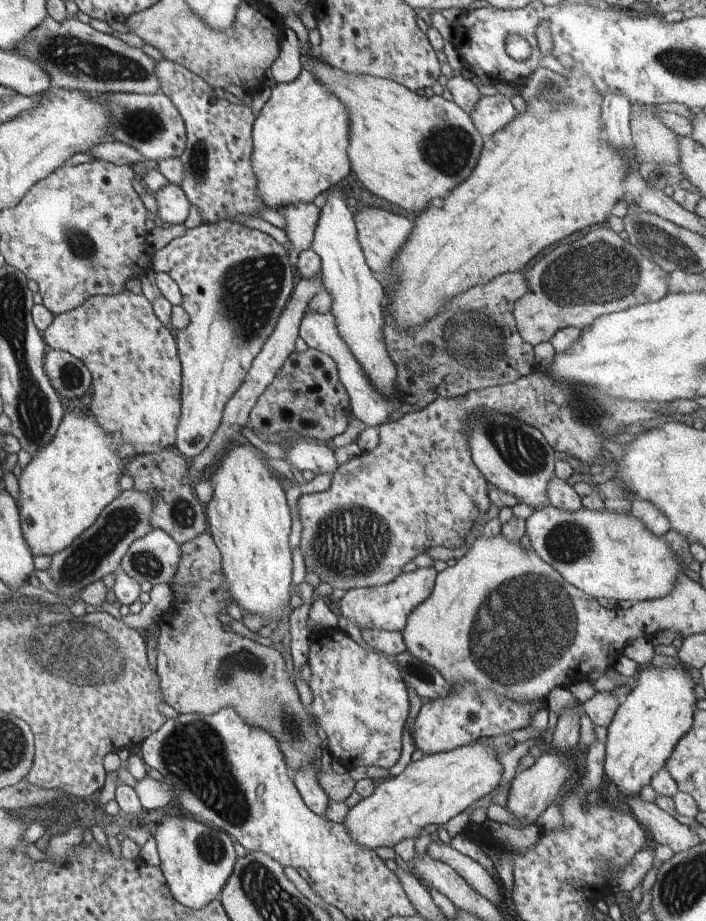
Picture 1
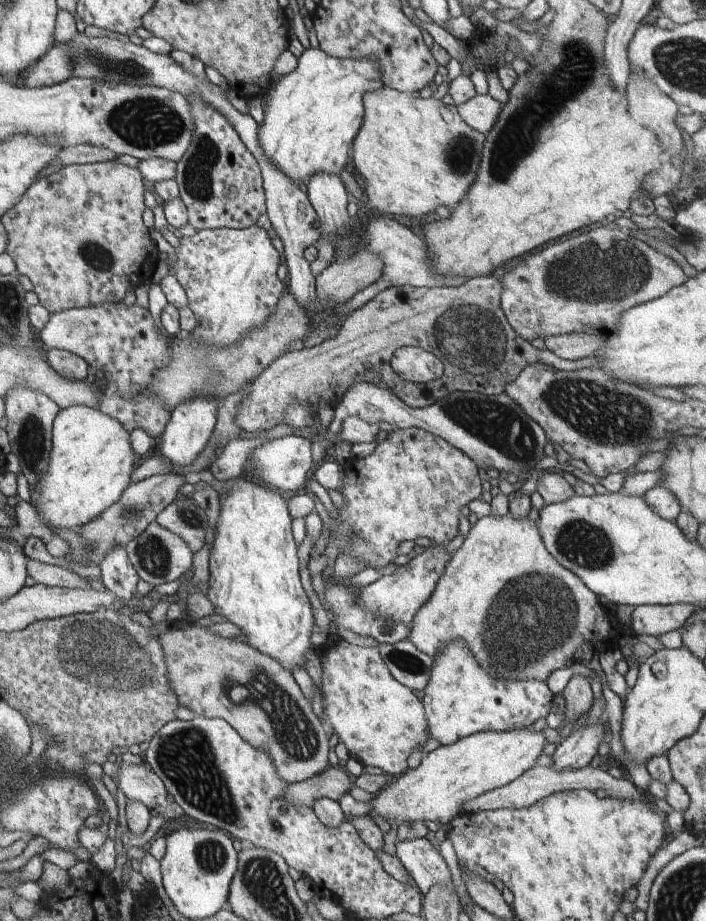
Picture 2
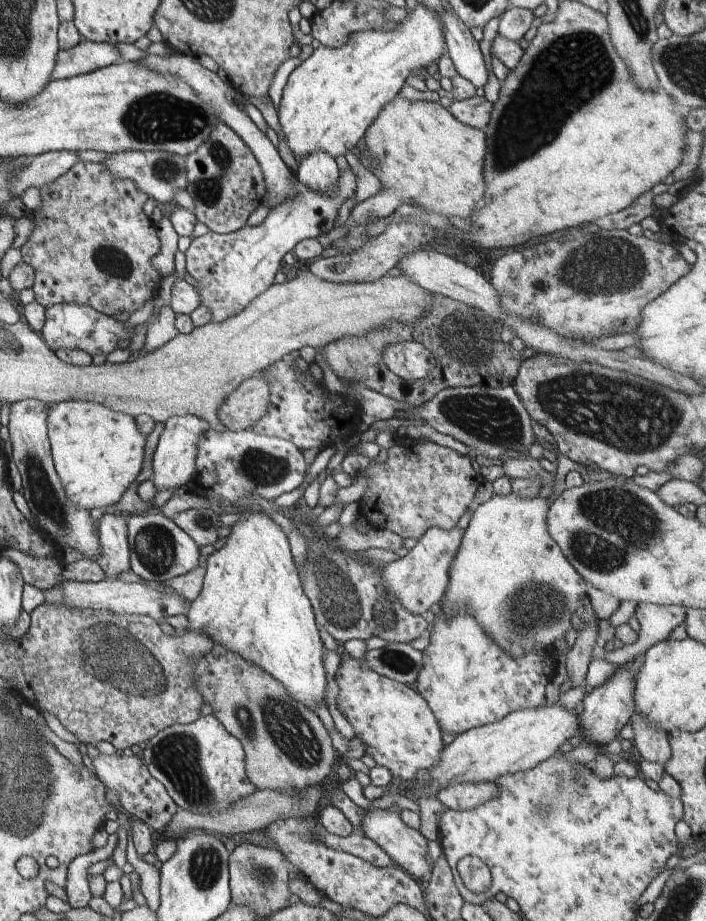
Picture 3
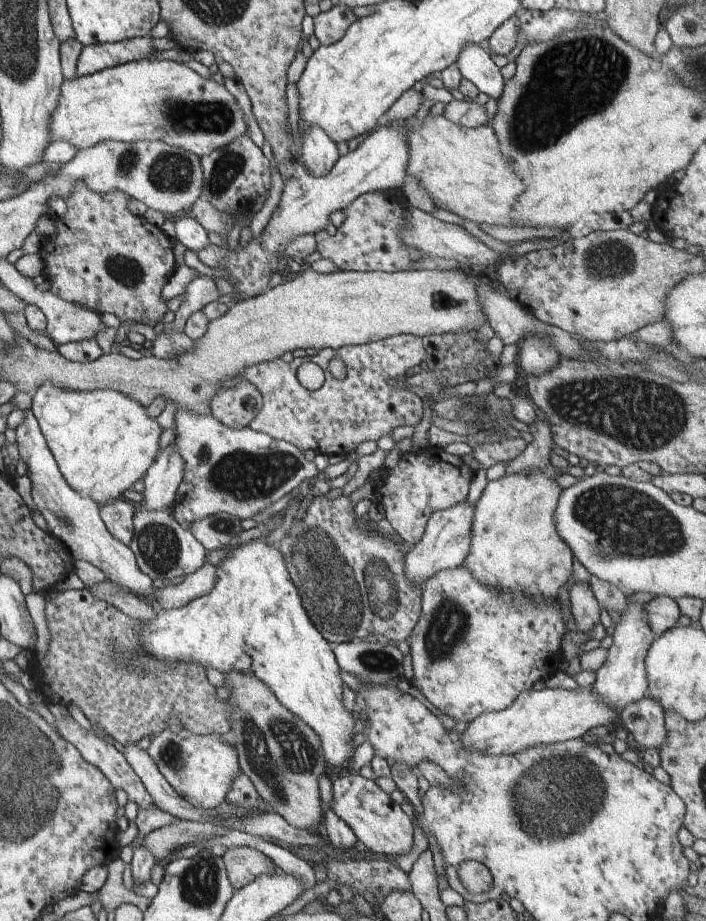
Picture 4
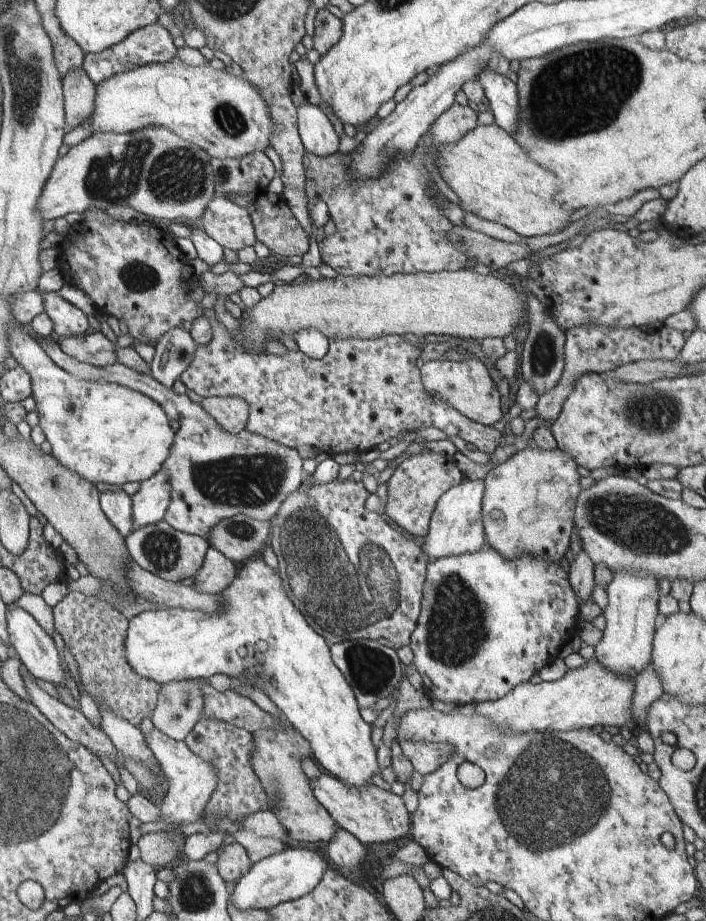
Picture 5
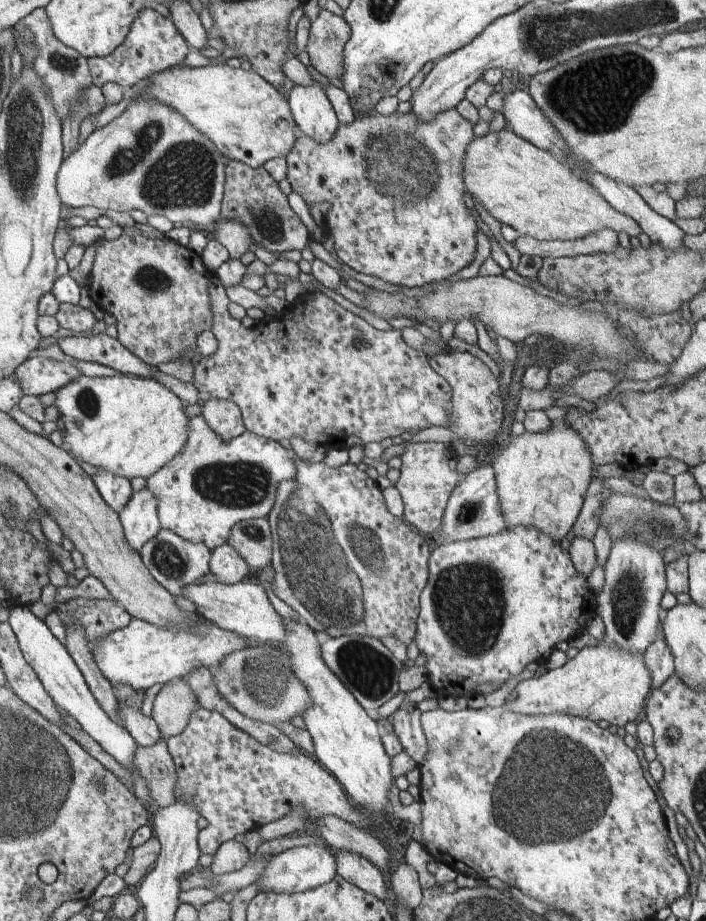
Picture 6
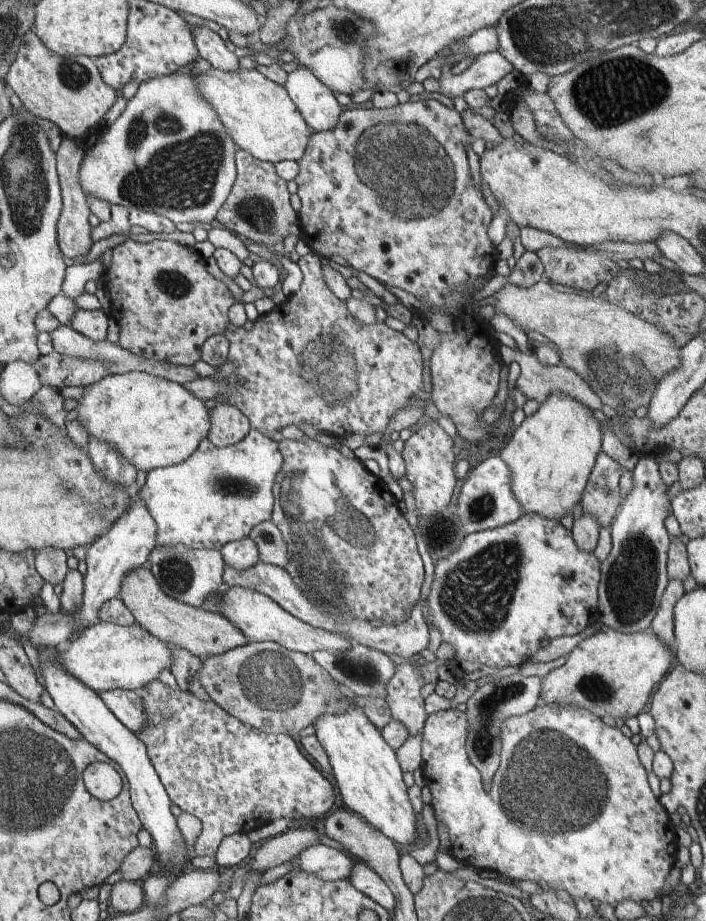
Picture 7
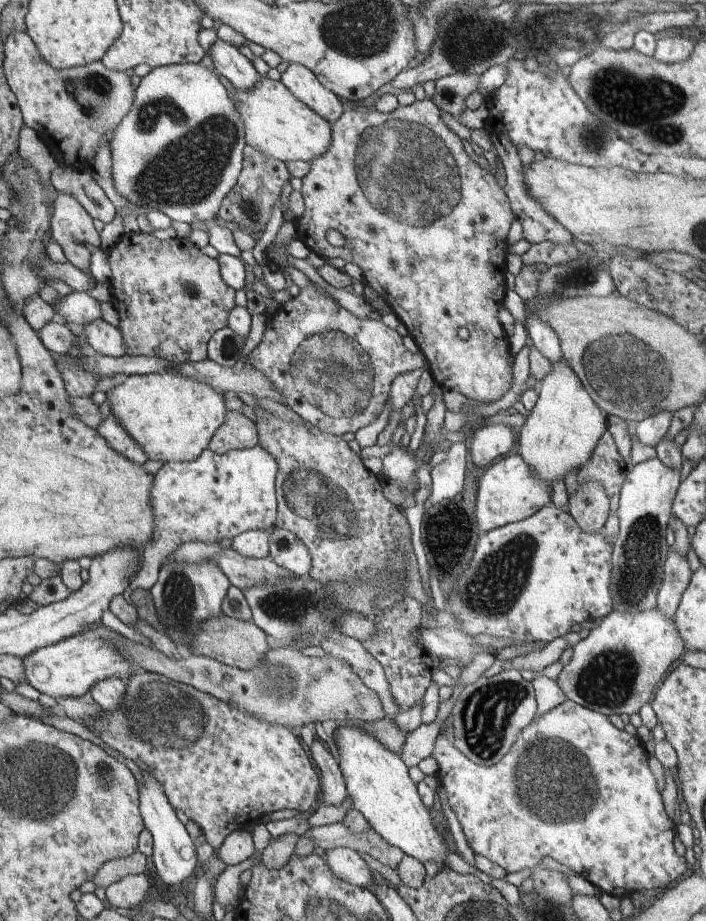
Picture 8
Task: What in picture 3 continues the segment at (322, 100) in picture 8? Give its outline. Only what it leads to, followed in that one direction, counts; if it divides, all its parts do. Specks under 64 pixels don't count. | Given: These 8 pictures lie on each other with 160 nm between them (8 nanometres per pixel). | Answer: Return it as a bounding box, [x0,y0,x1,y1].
[295,150,340,192]

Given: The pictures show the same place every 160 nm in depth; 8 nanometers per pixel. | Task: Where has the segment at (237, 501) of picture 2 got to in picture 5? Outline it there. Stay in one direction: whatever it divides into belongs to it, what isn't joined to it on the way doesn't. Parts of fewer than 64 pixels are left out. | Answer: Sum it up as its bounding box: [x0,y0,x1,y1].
[125,554,380,788]

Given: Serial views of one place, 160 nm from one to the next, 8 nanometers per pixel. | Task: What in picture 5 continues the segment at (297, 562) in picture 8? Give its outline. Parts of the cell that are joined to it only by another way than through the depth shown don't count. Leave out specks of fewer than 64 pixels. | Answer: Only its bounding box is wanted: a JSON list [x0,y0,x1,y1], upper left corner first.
[209,515,271,563]

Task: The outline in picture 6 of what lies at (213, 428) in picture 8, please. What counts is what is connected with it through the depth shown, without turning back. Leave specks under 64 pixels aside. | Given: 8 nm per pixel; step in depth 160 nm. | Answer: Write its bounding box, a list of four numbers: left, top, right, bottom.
[55,375,191,479]

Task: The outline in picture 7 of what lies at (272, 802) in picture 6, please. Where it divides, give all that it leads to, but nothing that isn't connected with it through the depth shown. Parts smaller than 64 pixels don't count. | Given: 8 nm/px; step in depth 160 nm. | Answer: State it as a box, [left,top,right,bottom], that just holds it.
[134,680,336,857]

